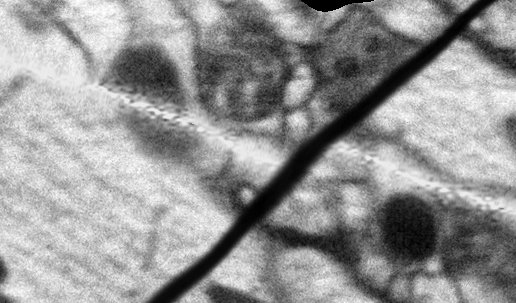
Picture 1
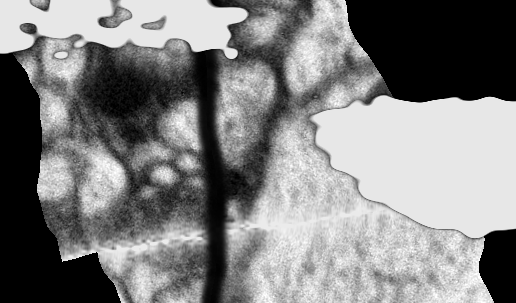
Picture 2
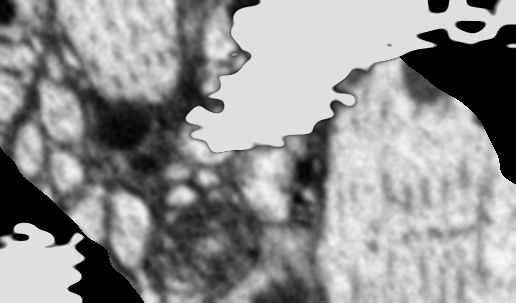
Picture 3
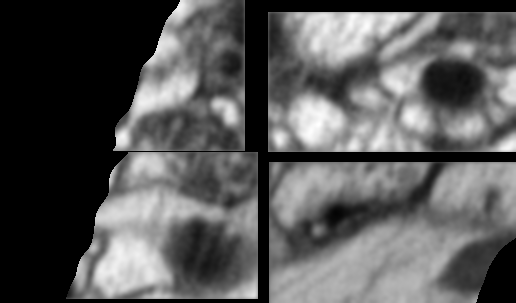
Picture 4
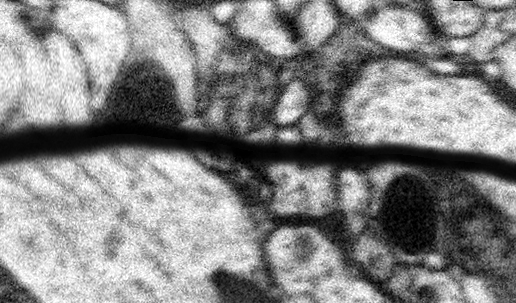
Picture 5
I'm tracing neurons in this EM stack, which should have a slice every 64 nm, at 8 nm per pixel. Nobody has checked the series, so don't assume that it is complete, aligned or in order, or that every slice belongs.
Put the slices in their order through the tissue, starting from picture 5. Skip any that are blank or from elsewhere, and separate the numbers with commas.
5, 1, 4, 3, 2

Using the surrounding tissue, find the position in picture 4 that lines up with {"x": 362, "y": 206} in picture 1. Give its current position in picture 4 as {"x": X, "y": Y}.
{"x": 418, "y": 117}

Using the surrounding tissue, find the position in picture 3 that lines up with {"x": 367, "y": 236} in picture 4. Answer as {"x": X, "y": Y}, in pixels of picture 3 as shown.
{"x": 341, "y": 154}

